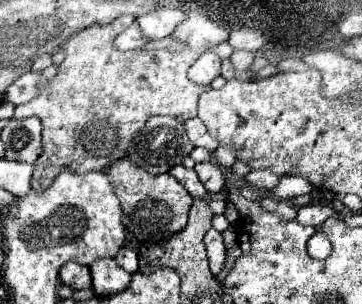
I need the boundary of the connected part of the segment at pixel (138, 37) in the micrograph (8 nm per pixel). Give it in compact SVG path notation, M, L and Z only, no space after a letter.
M133 23L127 31L123 31L117 39L115 39L115 47L117 49L141 49L145 43L149 43L147 37L143 37L141 29L137 23Z

